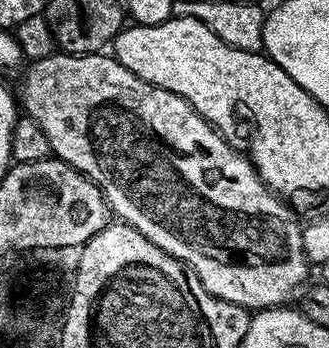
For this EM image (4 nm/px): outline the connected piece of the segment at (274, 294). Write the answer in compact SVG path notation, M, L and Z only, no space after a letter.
M53 53L45 59L31 60L27 66L23 68L23 71L25 70L24 80L20 83L20 91L18 90L18 99L22 104L23 114L27 118L38 121L38 125L42 125L42 133L46 133L52 155L55 158L78 169L104 194L109 212L119 222L129 223L131 227L138 229L138 233L142 233L142 237L146 237L151 243L158 245L158 249L182 260L202 281L204 288L222 301L230 301L234 305L249 309L283 307L293 302L291 299L295 297L296 290L300 286L303 288L309 282L307 279L310 264L302 249L304 228L301 220L296 220L299 219L297 212L293 211L280 196L275 195L260 180L260 174L256 172L255 165L243 150L227 143L212 124L207 123L182 97L178 97L178 93L170 93L170 89L162 89L158 85L150 85L146 81L142 81L142 77L130 73L130 69L123 67L111 54L65 55Z

